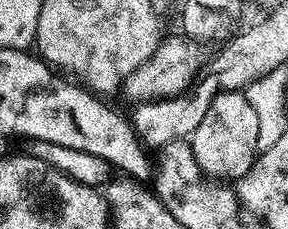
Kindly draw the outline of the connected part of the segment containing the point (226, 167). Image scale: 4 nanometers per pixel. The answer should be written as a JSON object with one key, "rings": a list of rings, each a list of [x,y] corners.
{"rings":[[[243,90],[220,91],[210,101],[206,117],[190,136],[192,152],[205,176],[216,181],[238,181],[254,165],[258,154],[258,113]]]}

